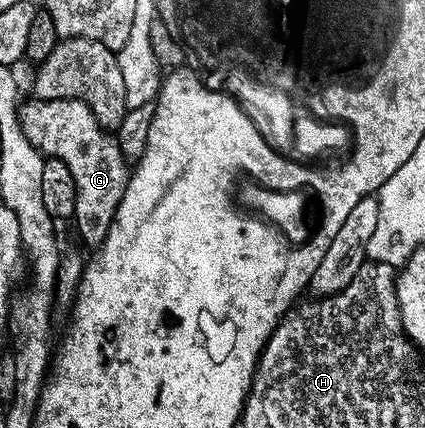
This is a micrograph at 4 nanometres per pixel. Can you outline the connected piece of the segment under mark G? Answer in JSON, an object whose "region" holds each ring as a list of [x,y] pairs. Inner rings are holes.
{"region":[[[61,97],[59,101],[30,99],[20,109],[24,135],[33,143],[43,158],[55,157],[68,163],[68,171],[76,179],[76,207],[73,224],[78,224],[78,233],[90,244],[101,245],[112,227],[116,207],[130,182],[131,170],[126,169],[126,157],[113,137],[98,122],[96,115],[82,101]]]}

